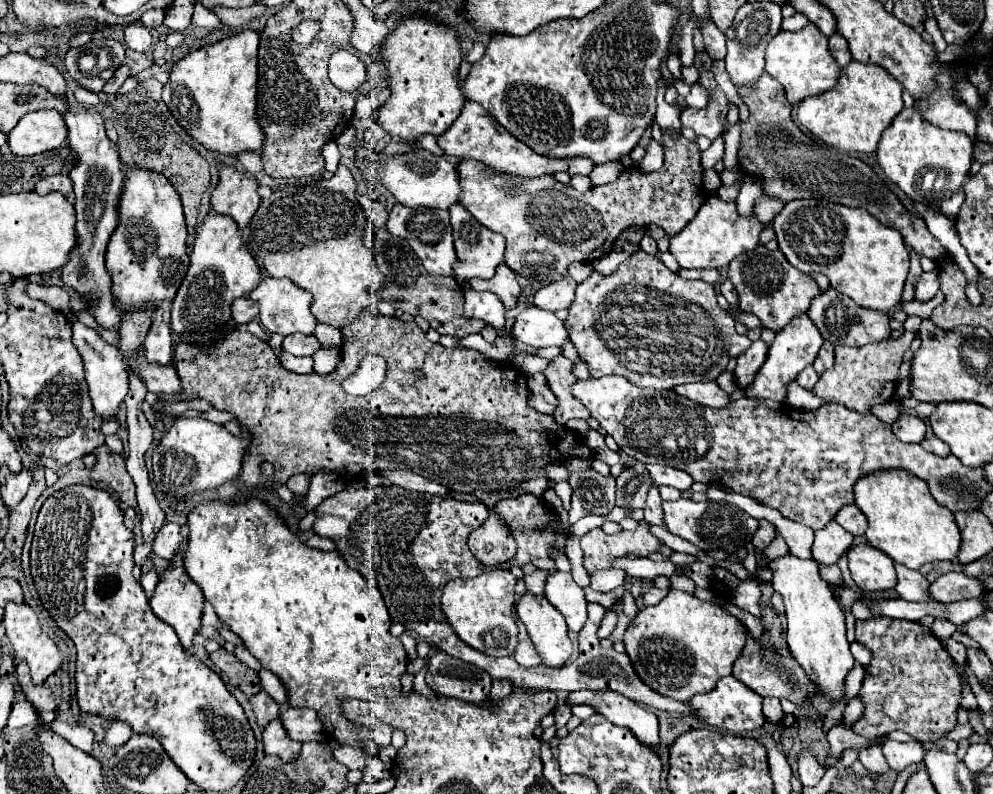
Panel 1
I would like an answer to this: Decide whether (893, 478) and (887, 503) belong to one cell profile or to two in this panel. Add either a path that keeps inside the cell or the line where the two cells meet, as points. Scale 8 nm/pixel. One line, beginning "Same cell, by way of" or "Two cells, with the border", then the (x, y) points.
Same cell, by way of (891, 491)

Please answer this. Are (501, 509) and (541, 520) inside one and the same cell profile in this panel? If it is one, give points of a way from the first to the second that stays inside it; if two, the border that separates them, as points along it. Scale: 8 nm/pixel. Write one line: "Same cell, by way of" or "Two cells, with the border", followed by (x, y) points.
Same cell, by way of (532, 521)

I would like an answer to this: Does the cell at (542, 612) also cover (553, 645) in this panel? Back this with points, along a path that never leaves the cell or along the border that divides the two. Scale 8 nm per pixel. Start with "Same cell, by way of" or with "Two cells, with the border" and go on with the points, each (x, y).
Same cell, by way of (544, 629)

